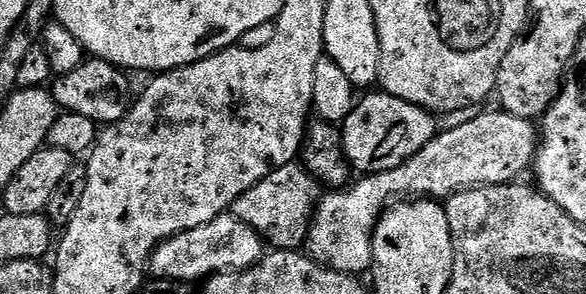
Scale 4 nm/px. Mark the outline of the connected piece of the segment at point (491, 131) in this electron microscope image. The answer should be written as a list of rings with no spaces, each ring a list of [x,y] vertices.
[[[501,109],[493,110],[475,114],[468,125],[439,130],[420,153],[396,165],[396,169],[362,175],[359,183],[323,194],[310,223],[305,254],[321,267],[331,267],[345,275],[365,276],[365,271],[367,274],[372,267],[374,230],[387,207],[417,198],[445,201],[457,191],[515,182],[518,174],[533,164],[540,135],[531,120],[509,115]]]

